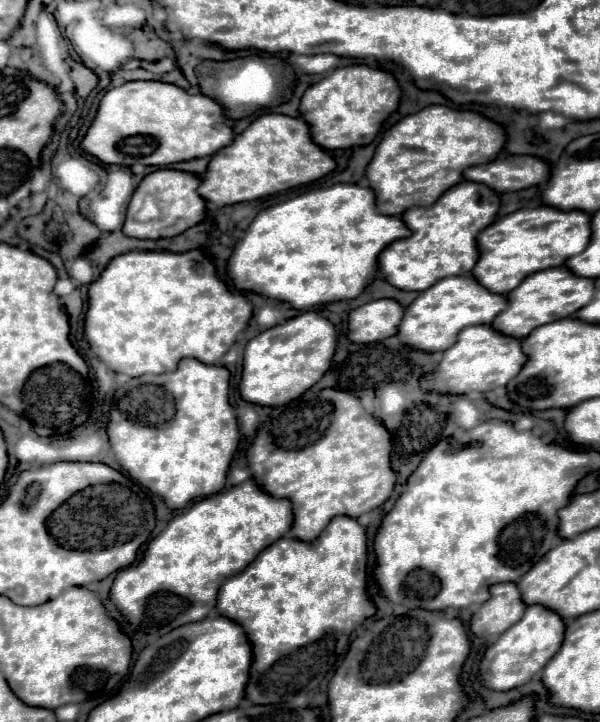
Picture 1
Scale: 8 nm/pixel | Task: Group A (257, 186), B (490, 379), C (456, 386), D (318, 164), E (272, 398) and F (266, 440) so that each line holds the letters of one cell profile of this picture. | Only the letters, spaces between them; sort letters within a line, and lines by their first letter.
A D
B C
E
F

